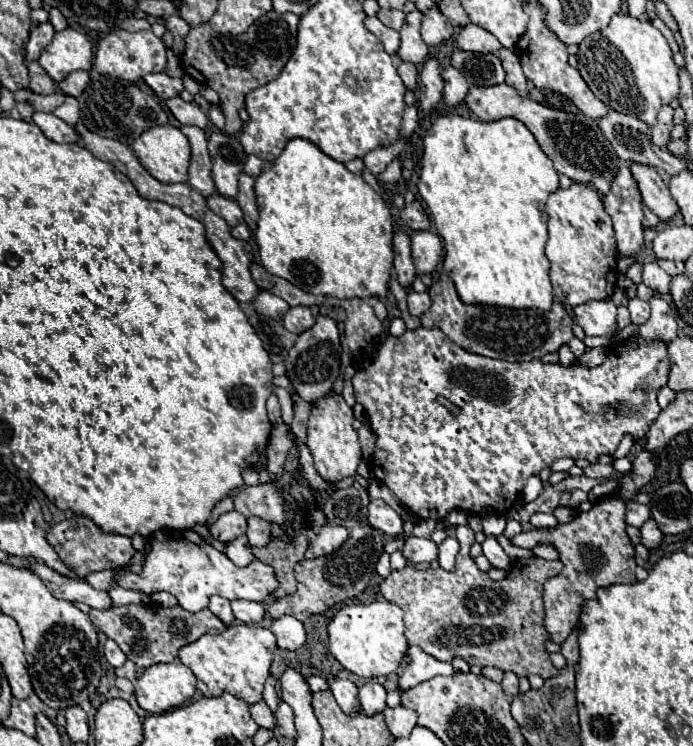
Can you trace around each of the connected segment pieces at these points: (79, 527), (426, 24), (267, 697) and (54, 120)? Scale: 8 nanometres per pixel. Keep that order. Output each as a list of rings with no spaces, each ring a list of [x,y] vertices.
[[[72,516],[70,520],[62,520],[58,524],[54,524],[48,534],[46,534],[48,544],[60,554],[60,558],[64,558],[64,562],[68,562],[68,566],[72,566],[76,570],[76,574],[80,576],[88,576],[92,572],[98,570],[106,570],[106,568],[120,568],[126,566],[130,562],[130,546],[132,540],[128,536],[120,536],[120,534],[104,534],[90,518],[86,516]]]
[[[436,6],[424,12],[422,38],[430,48],[440,48],[444,42],[452,38],[452,34],[454,34],[454,26],[440,14]]]
[[[274,676],[268,678],[266,686],[264,686],[264,702],[266,706],[274,712],[278,708],[278,696],[276,696],[276,688],[274,688]]]
[[[34,112],[32,114],[32,122],[42,130],[42,134],[46,138],[50,138],[52,142],[78,142],[80,136],[76,134],[76,130],[66,124],[64,120],[60,120],[54,114],[46,114],[46,112]]]

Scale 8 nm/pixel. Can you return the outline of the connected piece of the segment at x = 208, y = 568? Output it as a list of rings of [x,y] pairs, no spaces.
[[[160,530],[152,534],[148,540],[152,544],[152,552],[144,560],[144,568],[140,574],[132,574],[128,570],[120,570],[114,580],[122,588],[140,590],[146,594],[154,592],[170,592],[178,598],[178,604],[188,612],[200,612],[208,606],[208,598],[218,594],[228,600],[252,600],[252,602],[264,602],[276,588],[276,576],[272,574],[270,566],[264,566],[264,562],[254,560],[252,564],[238,568],[228,560],[226,554],[218,552],[214,546],[210,546],[204,538],[200,538],[194,530]]]

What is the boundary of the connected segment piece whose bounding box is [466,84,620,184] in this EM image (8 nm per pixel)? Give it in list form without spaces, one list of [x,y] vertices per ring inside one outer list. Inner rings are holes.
[[[496,84],[490,88],[470,88],[466,106],[484,122],[494,122],[500,118],[516,118],[526,124],[526,128],[534,134],[536,142],[540,144],[542,152],[554,162],[556,172],[566,174],[574,182],[590,184],[594,176],[602,176],[608,182],[614,180],[620,160],[616,158],[616,152],[610,150],[608,140],[604,138],[602,130],[596,126],[596,120],[580,114],[580,122],[576,114],[554,110],[548,106],[542,106],[530,98],[522,98],[512,86],[508,84]]]

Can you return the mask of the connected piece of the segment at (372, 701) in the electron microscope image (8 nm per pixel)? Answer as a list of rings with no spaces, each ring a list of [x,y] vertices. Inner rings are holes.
[[[368,682],[364,686],[360,686],[360,706],[362,706],[362,714],[376,714],[382,712],[386,706],[386,688],[382,686],[382,682]]]

